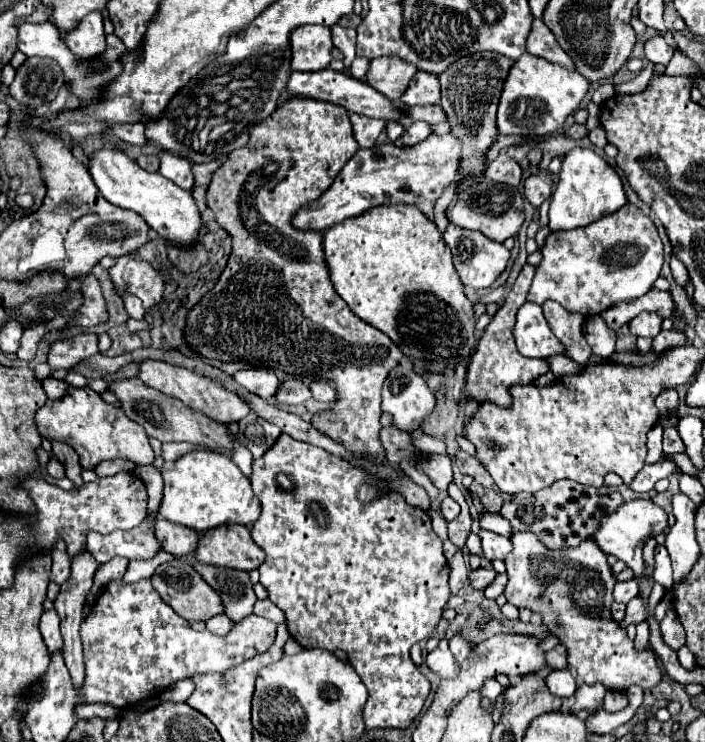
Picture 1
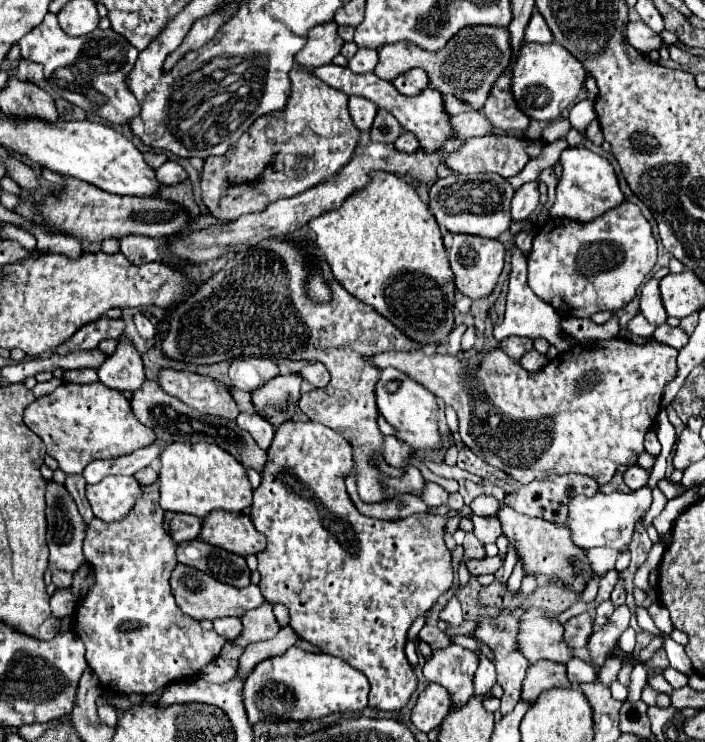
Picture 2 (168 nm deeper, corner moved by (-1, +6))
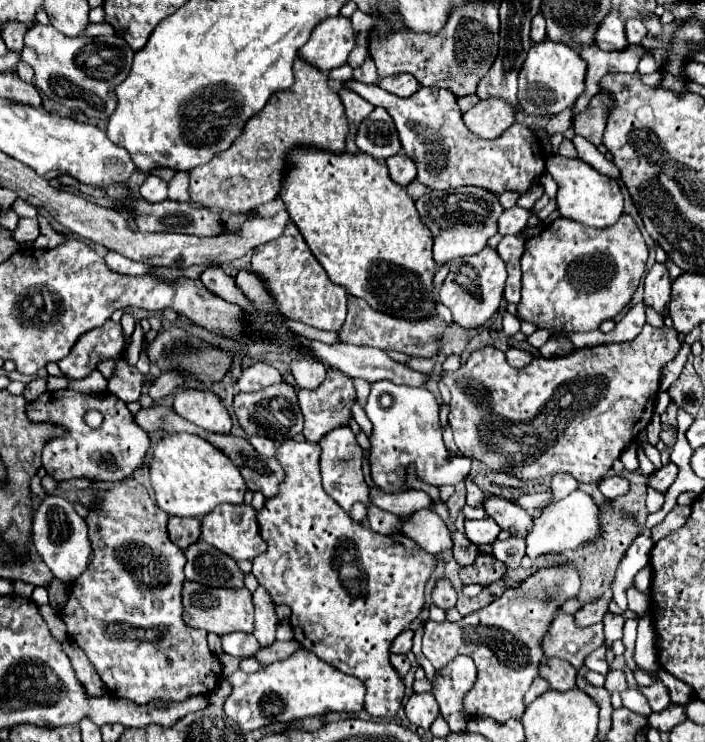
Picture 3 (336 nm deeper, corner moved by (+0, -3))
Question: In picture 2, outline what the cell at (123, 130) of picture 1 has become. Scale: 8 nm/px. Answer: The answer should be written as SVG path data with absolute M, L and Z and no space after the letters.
M48 13L38 27L18 41L18 45L24 59L44 67L48 87L72 105L116 125L124 125L138 115L138 101L124 81L124 77L134 69L138 49L134 49L132 43L116 31L96 29L84 37L70 37L60 29L56 15Z

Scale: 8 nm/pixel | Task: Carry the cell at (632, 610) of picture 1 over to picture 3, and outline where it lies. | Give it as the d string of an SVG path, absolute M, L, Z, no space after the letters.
M603 644L603 646L599 646L593 654L589 654L587 658L585 658L585 668L587 670L595 670L595 672L599 672L599 674L607 674L609 672L609 666L607 666L607 662L605 662L605 654L607 654L607 644Z

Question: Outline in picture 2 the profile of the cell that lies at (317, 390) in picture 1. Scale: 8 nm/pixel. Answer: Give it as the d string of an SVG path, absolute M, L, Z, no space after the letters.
M318 361L304 365L302 371L300 371L300 375L302 375L306 381L310 381L314 387L326 387L328 381L330 381L330 375L328 375L326 367L324 367L322 363L318 363Z

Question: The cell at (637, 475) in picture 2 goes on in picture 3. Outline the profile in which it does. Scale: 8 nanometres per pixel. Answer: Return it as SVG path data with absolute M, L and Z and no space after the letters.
M607 476L605 480L601 480L599 490L601 490L607 498L615 500L615 498L625 496L625 494L629 492L629 482L627 482L623 476Z

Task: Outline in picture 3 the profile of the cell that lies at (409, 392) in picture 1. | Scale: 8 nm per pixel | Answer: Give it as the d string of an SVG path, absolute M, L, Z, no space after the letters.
M379 380L377 384L371 384L365 412L373 422L373 434L369 438L371 478L383 492L405 490L405 468L409 464L415 464L417 478L431 486L455 486L469 474L471 460L451 456L441 440L439 404L427 388L397 386L391 380Z

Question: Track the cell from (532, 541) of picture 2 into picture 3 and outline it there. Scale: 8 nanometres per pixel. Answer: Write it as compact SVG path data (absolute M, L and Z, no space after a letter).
M491 496L485 500L483 508L487 516L491 516L499 524L501 530L509 530L515 538L527 538L533 528L533 518L511 500Z

